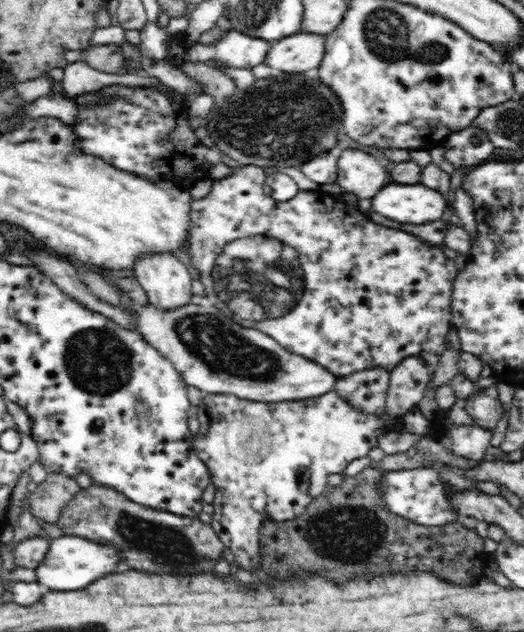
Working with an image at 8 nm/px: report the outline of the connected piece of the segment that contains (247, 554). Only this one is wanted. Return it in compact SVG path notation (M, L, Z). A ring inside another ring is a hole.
M409 356L404 358L399 362L399 364L397 364L397 366L395 366L395 368L393 368L393 370L390 371L389 388L387 388L388 394L386 399L387 411L383 417L365 415L365 413L361 413L361 411L353 409L353 407L347 403L347 400L341 399L341 397L339 397L339 395L337 395L333 390L327 392L327 394L323 394L323 396L315 398L277 403L259 403L249 400L241 400L231 394L204 394L203 405L205 411L207 411L207 415L209 415L209 432L205 435L202 435L201 433L197 433L195 435L192 441L192 450L206 465L210 474L210 480L213 486L215 486L210 525L214 529L214 532L219 536L219 539L224 542L224 545L228 550L230 560L234 560L234 564L236 564L238 568L243 568L243 570L247 570L247 572L251 572L251 574L260 575L261 568L259 566L259 558L261 558L261 553L259 551L259 534L257 534L257 532L259 533L259 528L261 528L263 519L269 517L269 519L273 519L275 521L288 521L303 514L304 510L311 506L314 498L319 496L324 488L328 486L327 477L330 474L342 474L349 463L355 459L359 459L360 457L368 456L369 450L377 447L377 438L379 438L379 436L383 436L383 434L387 434L387 432L401 432L401 430L404 430L404 422L400 420L401 417L412 411L414 407L417 407L419 402L422 402L429 382L430 369L419 357Z

